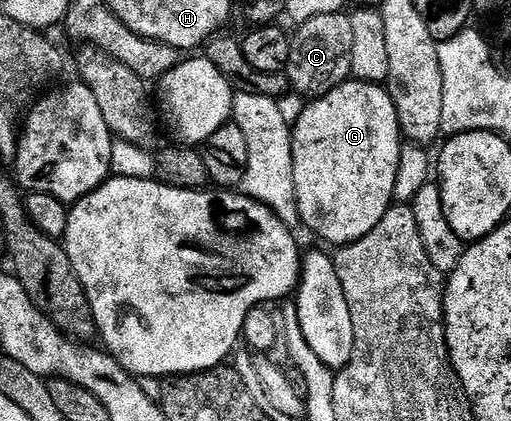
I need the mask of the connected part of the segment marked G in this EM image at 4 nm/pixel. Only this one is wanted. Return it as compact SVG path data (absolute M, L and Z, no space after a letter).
M348 79L308 105L291 130L299 220L334 247L350 245L369 235L393 204L401 148L395 104L382 84Z

